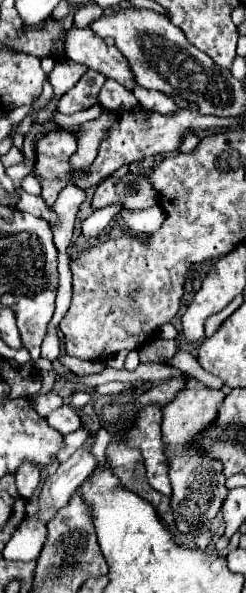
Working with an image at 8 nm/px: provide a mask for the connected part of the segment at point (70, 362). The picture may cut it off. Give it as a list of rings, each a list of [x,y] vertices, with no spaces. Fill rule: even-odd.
[[[62,355],[60,359],[58,359],[68,371],[72,371],[72,373],[76,373],[76,375],[92,375],[92,373],[98,373],[98,371],[102,371],[104,367],[106,367],[106,363],[104,361],[80,361],[80,359],[76,359],[76,357],[70,357],[70,355]]]

